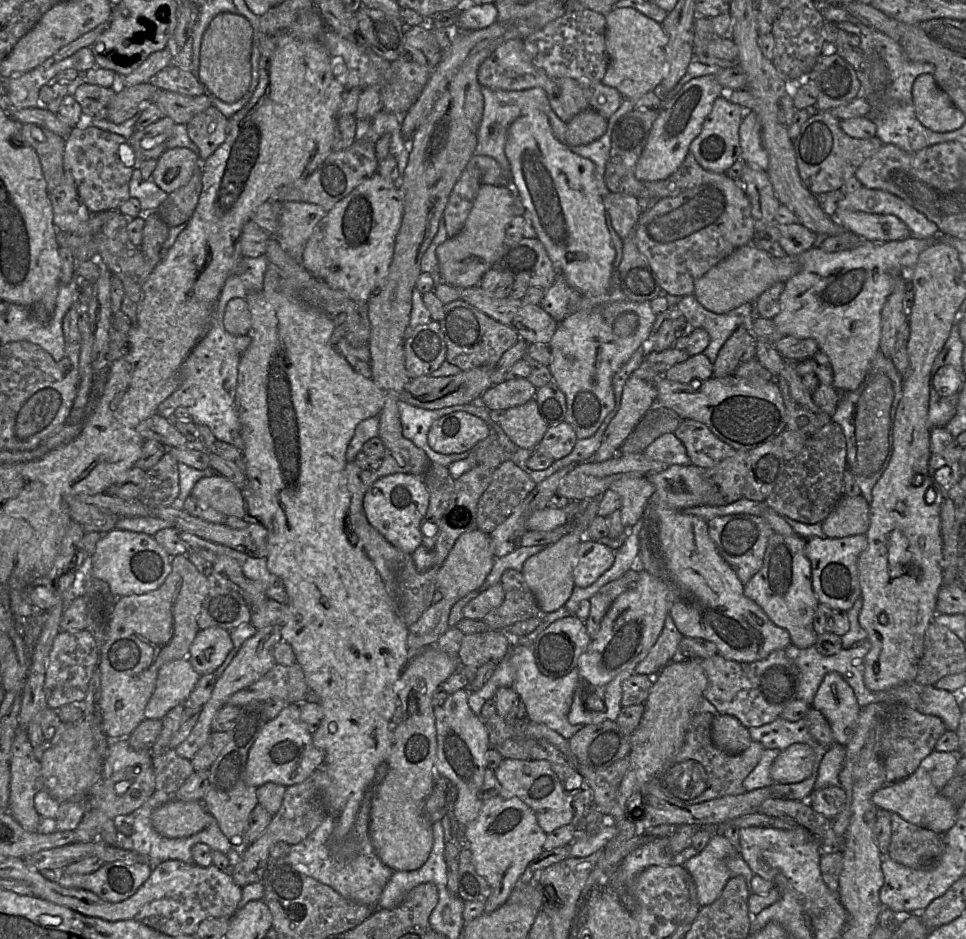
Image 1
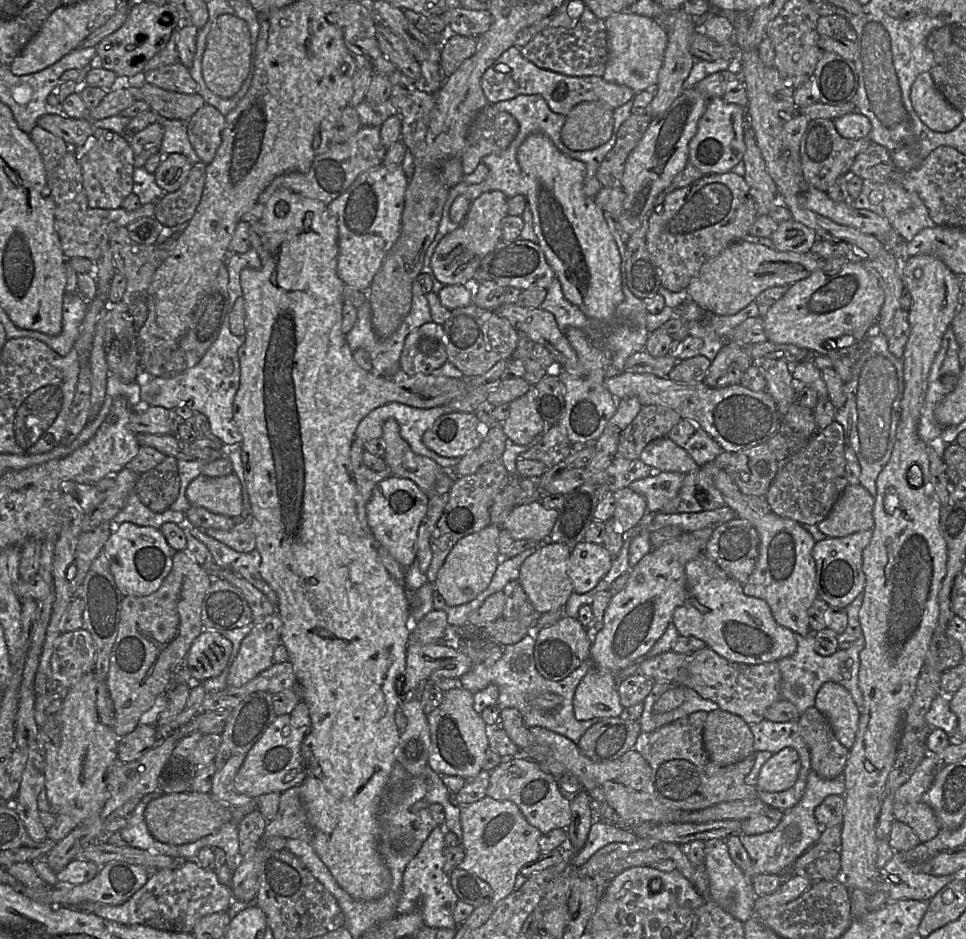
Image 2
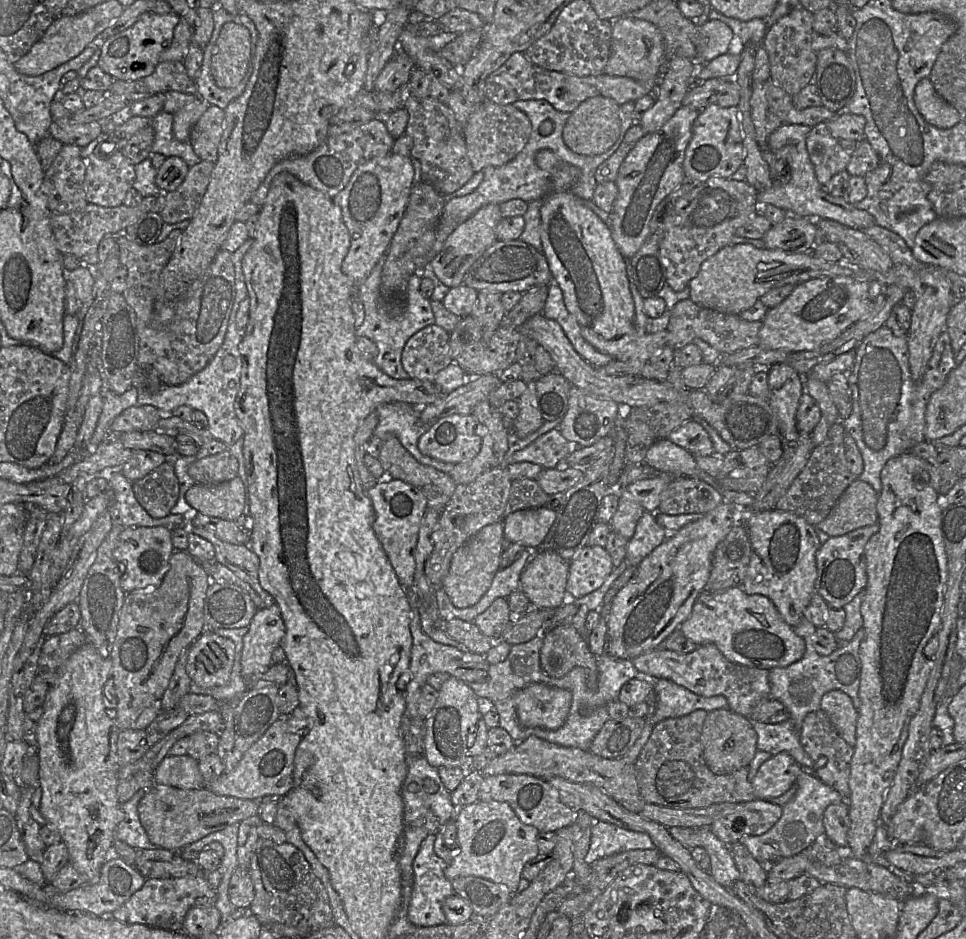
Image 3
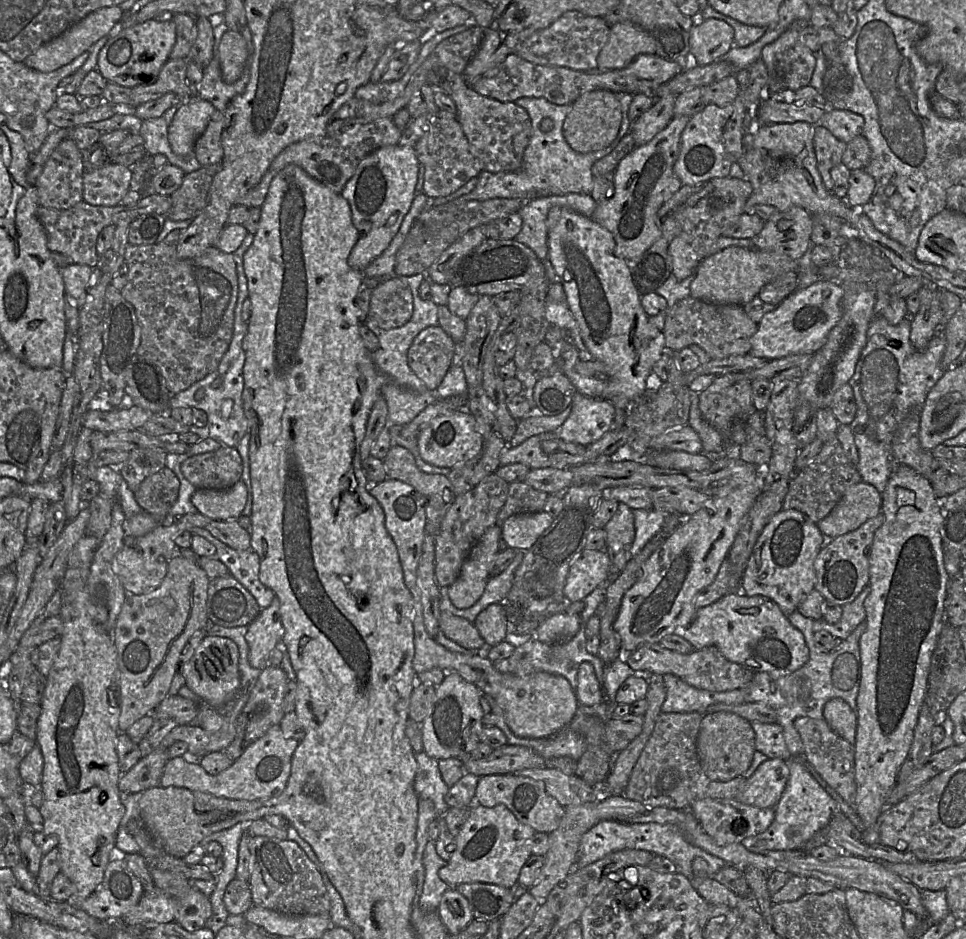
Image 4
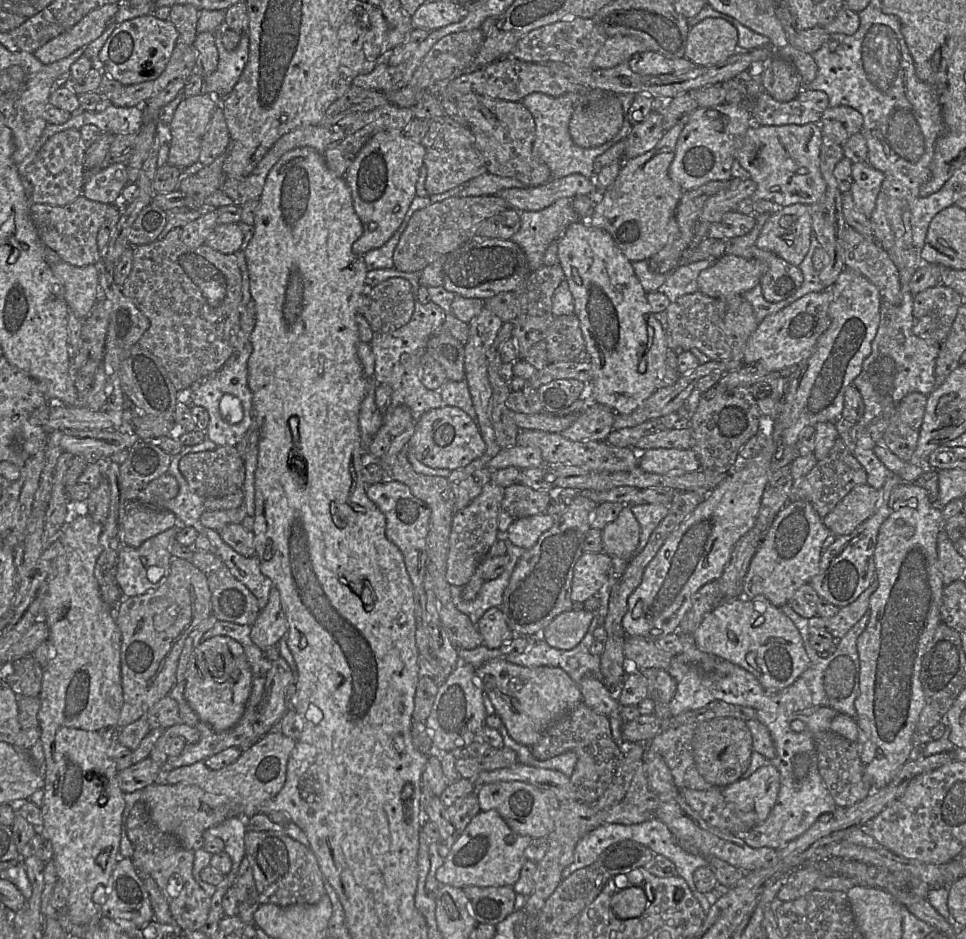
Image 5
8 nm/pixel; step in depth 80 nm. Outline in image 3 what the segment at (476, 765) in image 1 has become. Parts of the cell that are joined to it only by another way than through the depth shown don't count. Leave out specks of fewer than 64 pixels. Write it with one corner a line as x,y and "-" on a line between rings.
453,676
442,684
432,710
424,720
424,756
431,766
471,769
473,759
487,746
489,728
479,712
477,698
469,684

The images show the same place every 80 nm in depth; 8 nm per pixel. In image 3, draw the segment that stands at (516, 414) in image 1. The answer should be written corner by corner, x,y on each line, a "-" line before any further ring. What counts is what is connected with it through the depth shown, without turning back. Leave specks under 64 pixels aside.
536,382
527,384
527,390
518,398
519,414
511,423
511,432
519,438
525,438
536,432
544,419
538,409

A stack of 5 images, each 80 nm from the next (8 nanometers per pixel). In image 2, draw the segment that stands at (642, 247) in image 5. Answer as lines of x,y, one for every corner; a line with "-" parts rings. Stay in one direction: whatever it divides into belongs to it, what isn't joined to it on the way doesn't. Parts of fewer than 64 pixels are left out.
694,87
685,89
663,114
653,118
644,136
630,152
621,181
625,199
616,221
624,243
641,227
644,219
648,220
657,197
689,162
689,142
697,132
708,102

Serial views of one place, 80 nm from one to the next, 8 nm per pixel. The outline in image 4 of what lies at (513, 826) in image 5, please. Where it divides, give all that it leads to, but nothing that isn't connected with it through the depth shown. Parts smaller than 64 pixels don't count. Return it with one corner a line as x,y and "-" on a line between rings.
515,774
480,777
474,804
484,807
503,804
519,822
532,827
536,832
544,833
551,833
557,829
565,813
565,807
546,791
543,782

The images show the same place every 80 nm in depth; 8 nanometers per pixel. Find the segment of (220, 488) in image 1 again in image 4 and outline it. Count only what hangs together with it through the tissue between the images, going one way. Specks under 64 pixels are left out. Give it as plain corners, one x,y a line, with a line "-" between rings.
240,479
225,490
196,489
191,497
197,512
212,520
237,520
247,501
247,489

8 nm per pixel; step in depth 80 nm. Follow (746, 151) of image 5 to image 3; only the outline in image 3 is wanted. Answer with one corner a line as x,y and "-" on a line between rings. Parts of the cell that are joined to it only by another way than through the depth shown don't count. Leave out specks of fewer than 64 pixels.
783,123
770,134
768,146
777,159
786,163
786,171
784,176
773,180
770,188
757,193
758,206
772,204
784,210
787,215
830,219
859,230
875,225
875,218
868,212
856,209
846,198
832,196
819,184
806,147
806,139
811,128
801,124

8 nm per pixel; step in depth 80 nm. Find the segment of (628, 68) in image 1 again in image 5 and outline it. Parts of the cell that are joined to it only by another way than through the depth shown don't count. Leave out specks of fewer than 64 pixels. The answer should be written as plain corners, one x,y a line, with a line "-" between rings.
630,36
607,37
593,59
594,68
612,68
627,62
634,54
644,52
644,45

